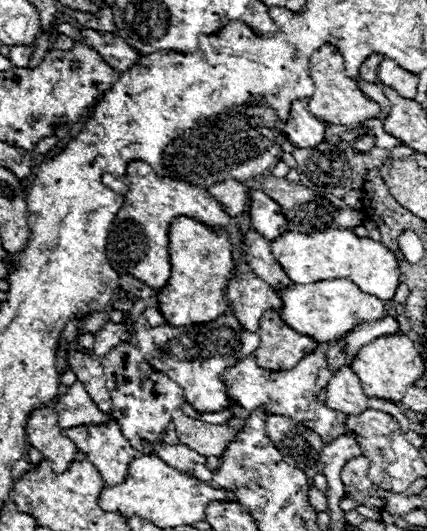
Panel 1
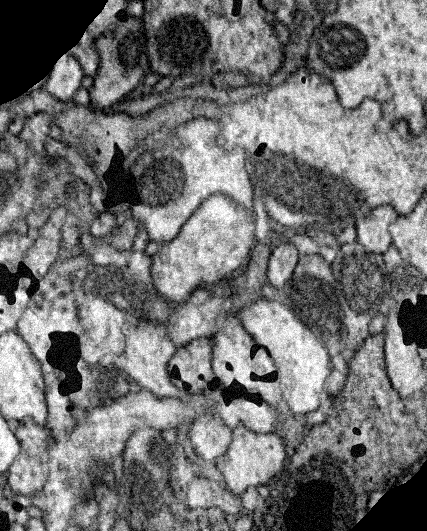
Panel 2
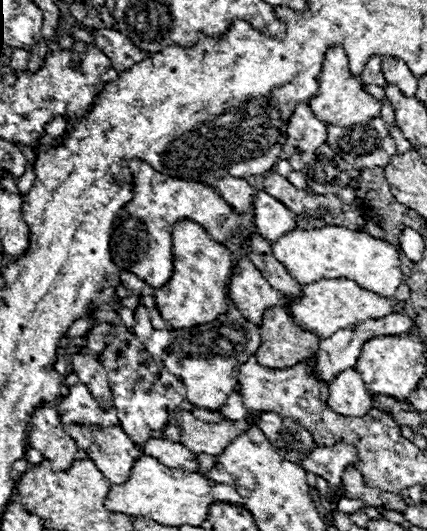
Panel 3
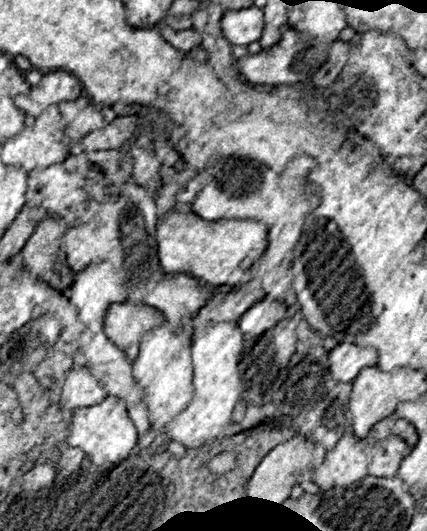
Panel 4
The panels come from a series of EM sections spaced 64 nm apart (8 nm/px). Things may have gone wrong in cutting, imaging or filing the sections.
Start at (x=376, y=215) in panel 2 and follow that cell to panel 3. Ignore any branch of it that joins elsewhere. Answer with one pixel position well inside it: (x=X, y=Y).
(x=305, y=132)

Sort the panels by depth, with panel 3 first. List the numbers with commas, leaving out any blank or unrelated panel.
3, 1, 4, 2

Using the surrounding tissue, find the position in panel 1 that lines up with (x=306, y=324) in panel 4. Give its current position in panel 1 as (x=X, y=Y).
(x=267, y=170)

